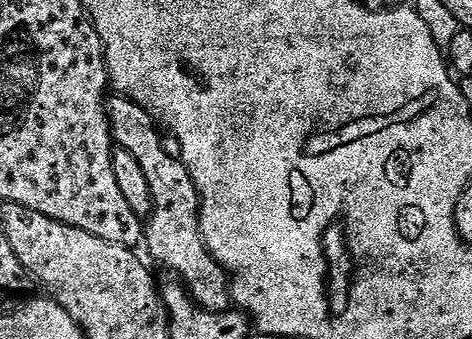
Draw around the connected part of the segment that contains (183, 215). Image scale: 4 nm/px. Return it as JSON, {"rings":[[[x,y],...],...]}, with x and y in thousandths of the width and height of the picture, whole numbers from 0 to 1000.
{"rings":[[[244,277],[237,286],[225,310],[242,422],[290,466],[299,513],[307,513],[307,537],[316,537],[320,563],[320,634],[307,649],[307,735],[341,788],[381,814],[373,817],[424,909],[439,920],[483,917],[494,897],[485,817],[430,711],[422,676],[422,563],[400,501],[377,457],[354,451],[337,404],[333,360],[307,319],[265,283]]]}

